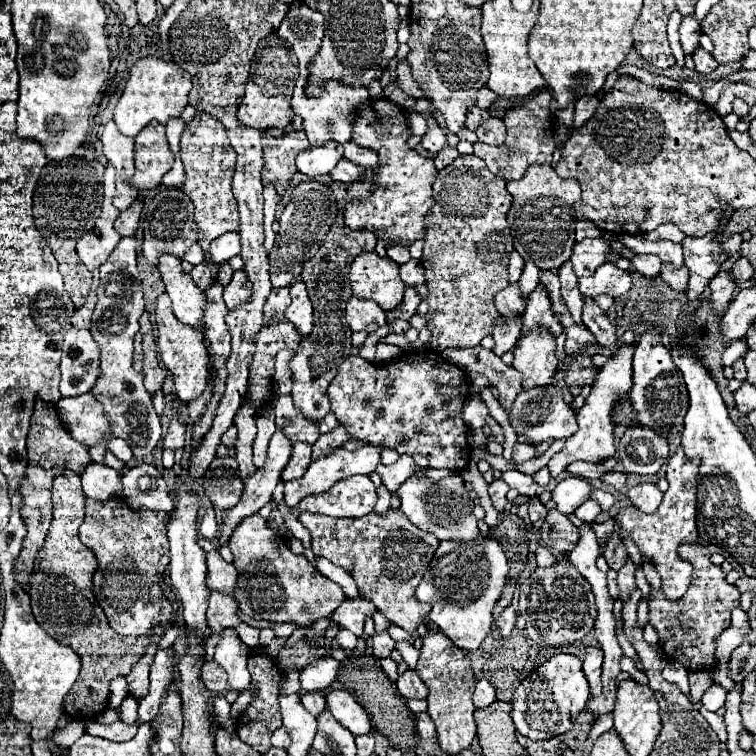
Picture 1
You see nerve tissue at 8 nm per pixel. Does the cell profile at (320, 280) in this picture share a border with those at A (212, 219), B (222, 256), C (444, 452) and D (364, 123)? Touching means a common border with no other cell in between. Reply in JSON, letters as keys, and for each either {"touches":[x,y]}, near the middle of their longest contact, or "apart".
{"A":"apart","B":"apart","C":{"touches":[330,382]},"D":{"touches":[357,229]}}

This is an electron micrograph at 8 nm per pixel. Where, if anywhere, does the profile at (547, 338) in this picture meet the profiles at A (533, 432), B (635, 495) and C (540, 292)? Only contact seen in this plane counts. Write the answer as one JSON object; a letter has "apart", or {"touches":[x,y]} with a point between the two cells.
{"A":{"touches":[539,386]},"B":"apart","C":{"touches":[543,326]}}

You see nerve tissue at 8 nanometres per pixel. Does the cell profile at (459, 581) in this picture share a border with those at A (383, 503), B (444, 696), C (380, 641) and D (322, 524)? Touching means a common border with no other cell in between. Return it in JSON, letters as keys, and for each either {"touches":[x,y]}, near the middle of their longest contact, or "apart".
{"A":"apart","B":{"touches":[451,640]},"C":"apart","D":{"touches":[421,581]}}

